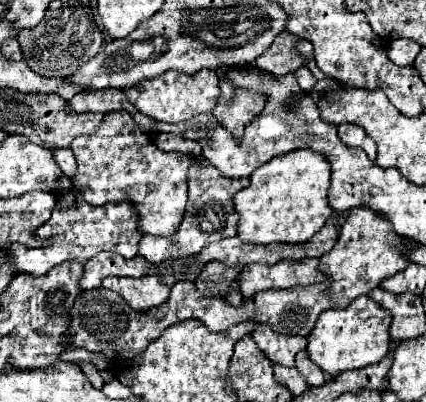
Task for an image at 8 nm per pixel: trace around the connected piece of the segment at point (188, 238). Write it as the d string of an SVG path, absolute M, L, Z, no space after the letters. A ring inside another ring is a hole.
M203 155L192 156L188 170L188 206L182 218L182 226L178 226L178 230L170 234L170 238L150 238L150 234L142 234L142 240L138 244L140 256L152 262L168 262L196 254L202 246L210 242L220 242L222 238L236 236L238 216L234 212L232 198L238 190L246 188L248 184L248 178L226 178L214 166L210 166L210 162Z

